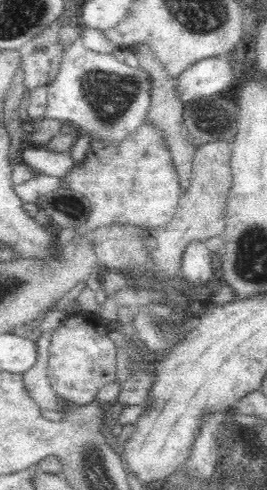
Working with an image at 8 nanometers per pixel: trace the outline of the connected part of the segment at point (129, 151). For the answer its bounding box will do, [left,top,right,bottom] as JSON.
[66,122,182,236]

